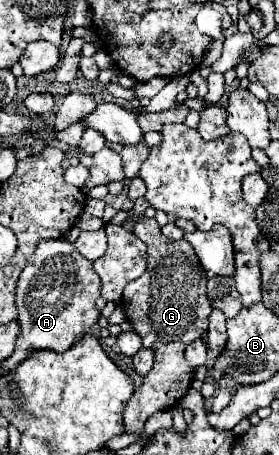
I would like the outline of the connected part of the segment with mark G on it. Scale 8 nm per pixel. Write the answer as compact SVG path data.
M156 219L138 221L134 225L134 233L148 245L148 267L142 277L138 277L136 281L126 285L124 295L122 295L122 307L124 307L128 321L132 323L132 329L142 337L142 347L148 347L154 351L154 367L150 369L150 373L144 377L142 385L132 393L132 399L124 407L124 431L126 433L142 433L144 423L150 415L174 407L180 401L180 397L186 395L186 391L190 389L190 381L194 379L194 369L184 359L184 351L186 351L188 343L192 343L194 339L200 339L206 333L208 317L212 313L212 303L206 295L208 277L206 277L200 261L196 259L192 245L188 245L186 239L180 239L180 241L164 239Z

